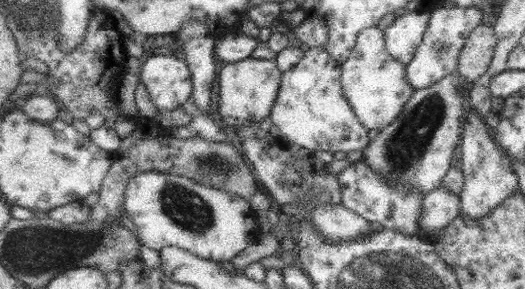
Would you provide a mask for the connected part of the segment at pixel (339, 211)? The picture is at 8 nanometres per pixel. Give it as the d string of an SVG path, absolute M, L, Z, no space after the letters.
M319 204L310 213L310 221L321 232L325 240L339 244L352 241L370 230L369 222L356 212L339 205Z

